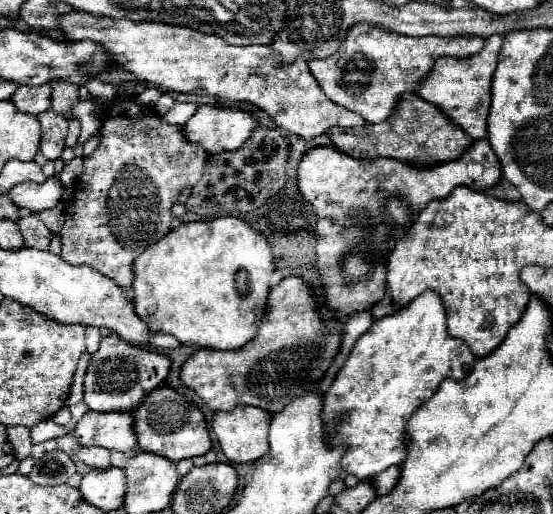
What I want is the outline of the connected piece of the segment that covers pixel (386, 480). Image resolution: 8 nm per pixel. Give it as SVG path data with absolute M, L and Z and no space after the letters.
M398 466L388 468L382 474L376 474L374 478L370 478L370 482L376 488L376 494L386 494L388 490L392 490L396 486L396 480L398 480Z

